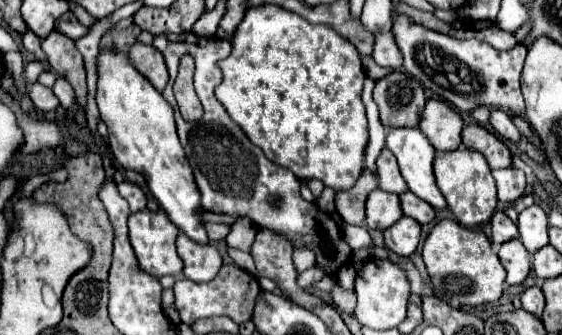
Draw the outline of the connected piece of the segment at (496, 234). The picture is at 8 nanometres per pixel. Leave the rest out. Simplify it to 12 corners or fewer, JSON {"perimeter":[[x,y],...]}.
{"perimeter":[[503,213],[491,217],[491,241],[499,247],[517,239],[517,225]]}

